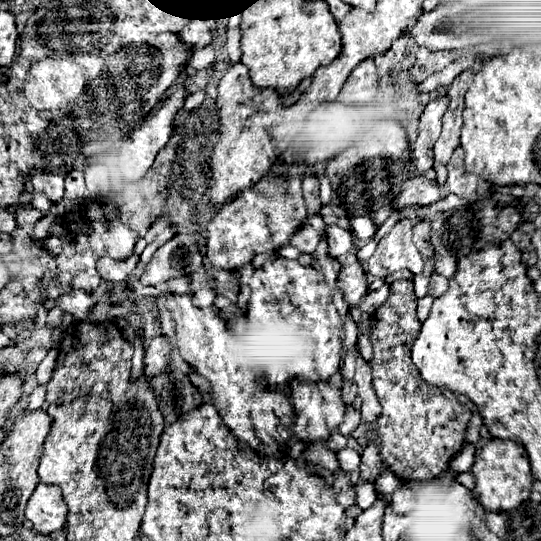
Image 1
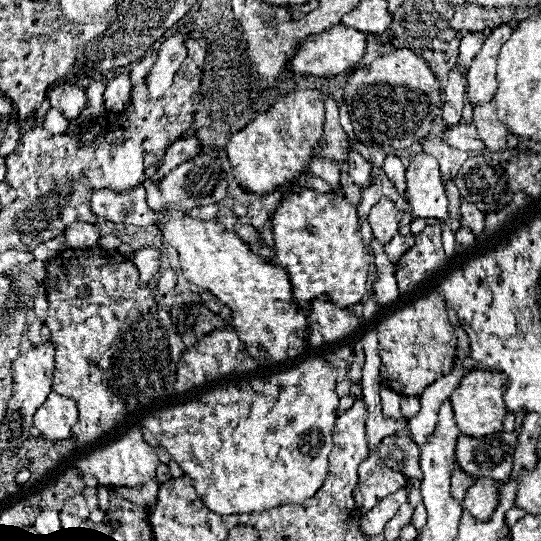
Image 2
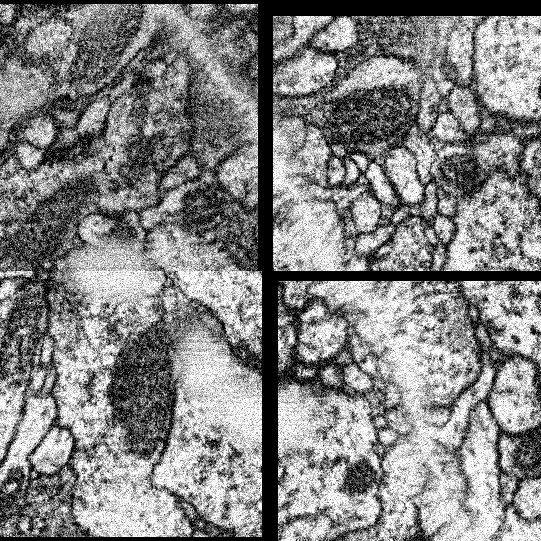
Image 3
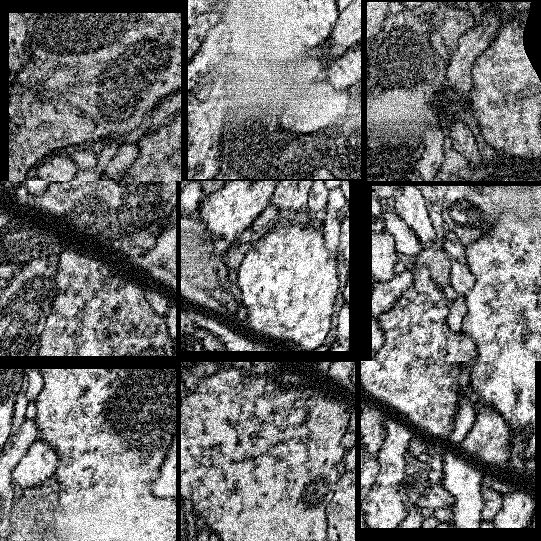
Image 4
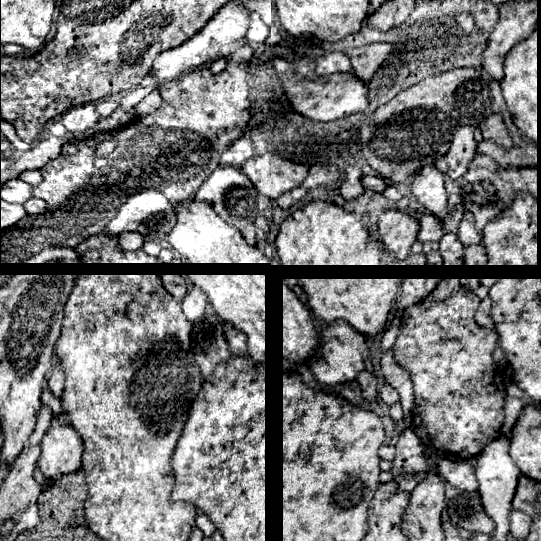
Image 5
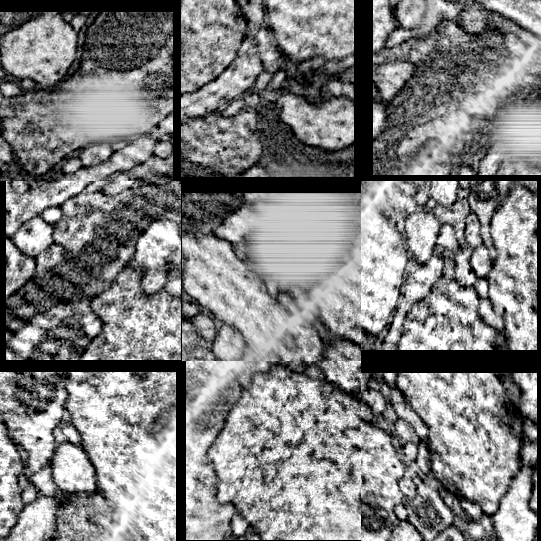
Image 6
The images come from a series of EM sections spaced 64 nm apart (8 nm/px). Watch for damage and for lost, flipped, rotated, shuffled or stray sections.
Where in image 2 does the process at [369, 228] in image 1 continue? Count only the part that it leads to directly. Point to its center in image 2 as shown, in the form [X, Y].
[394, 169]

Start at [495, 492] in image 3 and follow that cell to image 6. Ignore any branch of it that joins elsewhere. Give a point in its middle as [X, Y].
[515, 525]

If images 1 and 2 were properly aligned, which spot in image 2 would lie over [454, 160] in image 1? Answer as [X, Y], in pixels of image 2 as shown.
[481, 113]

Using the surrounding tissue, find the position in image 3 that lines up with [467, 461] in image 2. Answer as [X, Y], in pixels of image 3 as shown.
[509, 465]

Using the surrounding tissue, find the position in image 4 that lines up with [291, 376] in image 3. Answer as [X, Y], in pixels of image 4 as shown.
[284, 388]

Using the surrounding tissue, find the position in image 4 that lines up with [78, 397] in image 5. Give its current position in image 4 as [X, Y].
[54, 411]

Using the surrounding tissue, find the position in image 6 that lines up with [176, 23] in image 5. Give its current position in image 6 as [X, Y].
[192, 73]

